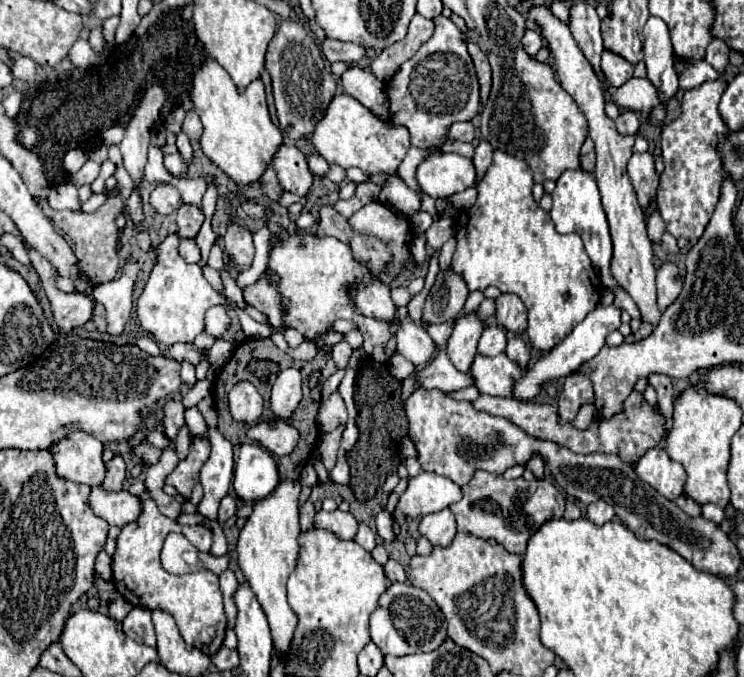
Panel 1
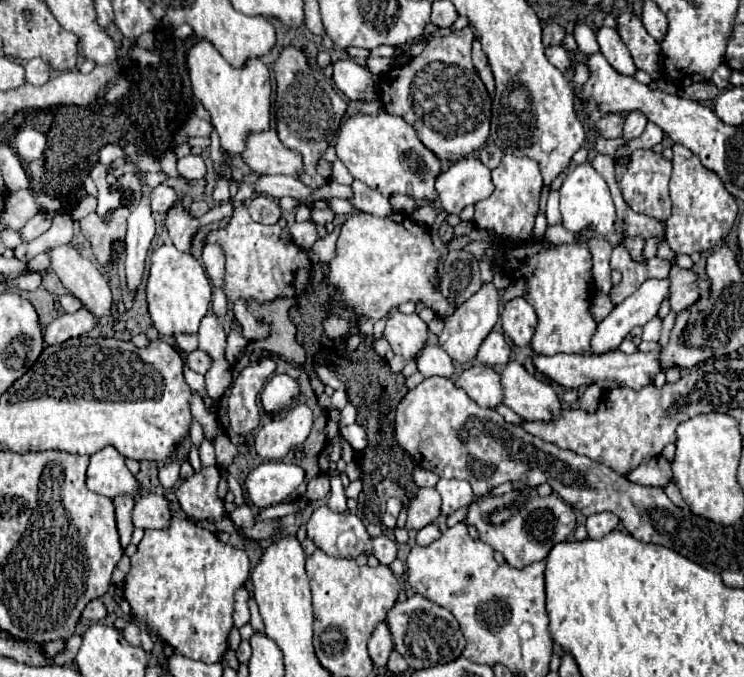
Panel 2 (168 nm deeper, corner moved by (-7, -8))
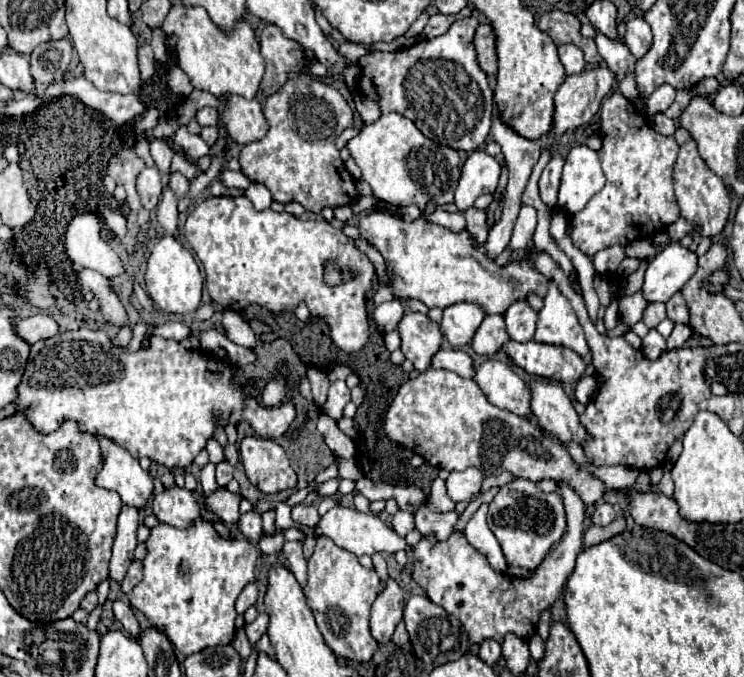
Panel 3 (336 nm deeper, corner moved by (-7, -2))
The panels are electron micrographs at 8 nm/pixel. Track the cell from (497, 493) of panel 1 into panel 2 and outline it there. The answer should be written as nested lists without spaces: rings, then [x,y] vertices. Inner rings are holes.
[[[535,488],[513,490],[503,496],[481,496],[469,506],[467,524],[477,526],[481,540],[501,552],[513,568],[525,568],[537,560],[545,560],[549,550],[567,540],[575,532],[575,512],[555,492],[541,498]]]

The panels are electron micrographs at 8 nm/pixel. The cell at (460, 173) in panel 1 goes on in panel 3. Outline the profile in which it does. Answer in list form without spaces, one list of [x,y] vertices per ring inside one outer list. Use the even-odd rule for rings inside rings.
[[[475,150],[469,154],[461,166],[461,176],[455,188],[455,206],[465,212],[473,206],[475,198],[481,194],[493,194],[497,188],[501,164],[489,156],[485,150]]]

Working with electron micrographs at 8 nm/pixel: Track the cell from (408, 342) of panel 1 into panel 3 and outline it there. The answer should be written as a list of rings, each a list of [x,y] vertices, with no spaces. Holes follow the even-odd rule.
[[[441,348],[431,360],[431,368],[451,370],[463,378],[473,376],[473,362],[471,362],[469,354],[465,354],[463,350],[457,350],[457,348]]]

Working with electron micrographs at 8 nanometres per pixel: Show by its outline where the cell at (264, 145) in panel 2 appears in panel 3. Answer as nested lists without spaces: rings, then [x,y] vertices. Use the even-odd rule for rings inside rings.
[[[229,96],[223,106],[223,120],[227,134],[233,142],[245,146],[267,134],[267,118],[257,100],[247,100],[241,96]]]

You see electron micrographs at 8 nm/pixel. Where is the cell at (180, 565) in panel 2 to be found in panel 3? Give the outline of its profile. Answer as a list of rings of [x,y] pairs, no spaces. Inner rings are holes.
[[[197,518],[187,528],[175,528],[167,524],[157,524],[151,528],[151,536],[145,542],[147,556],[143,558],[143,580],[127,594],[127,600],[133,608],[143,612],[147,620],[163,630],[167,638],[175,644],[175,648],[183,654],[195,654],[203,648],[211,646],[225,646],[235,636],[235,600],[245,584],[255,580],[255,562],[257,562],[257,550],[255,546],[241,538],[241,540],[227,540],[223,538],[215,526],[205,520]]]

